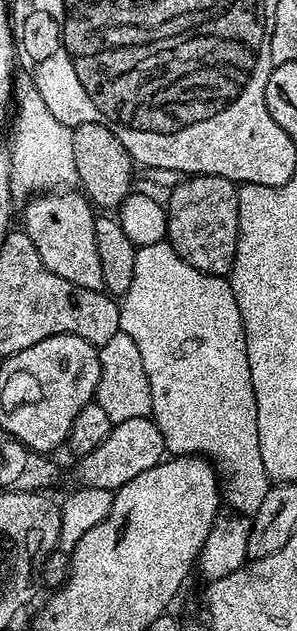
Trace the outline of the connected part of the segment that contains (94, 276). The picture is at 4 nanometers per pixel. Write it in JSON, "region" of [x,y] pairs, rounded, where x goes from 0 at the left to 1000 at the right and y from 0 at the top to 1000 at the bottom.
{"region":[[[135,304],[98,312],[77,322],[74,363],[101,374],[114,393],[128,393],[141,418],[155,418],[182,437],[209,437],[209,444],[236,444],[236,450],[263,456],[350,460],[333,380],[323,377],[330,349],[310,341],[316,328],[279,306],[229,306],[242,304]]]}

